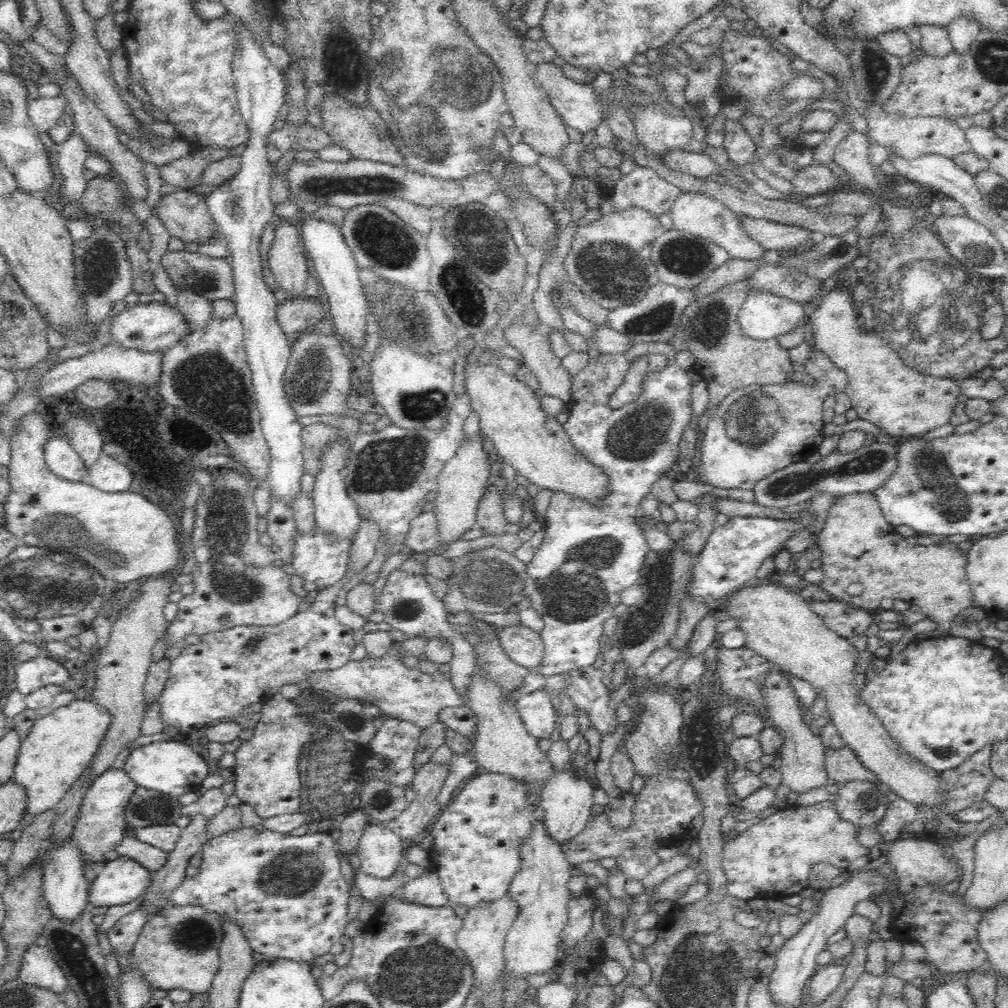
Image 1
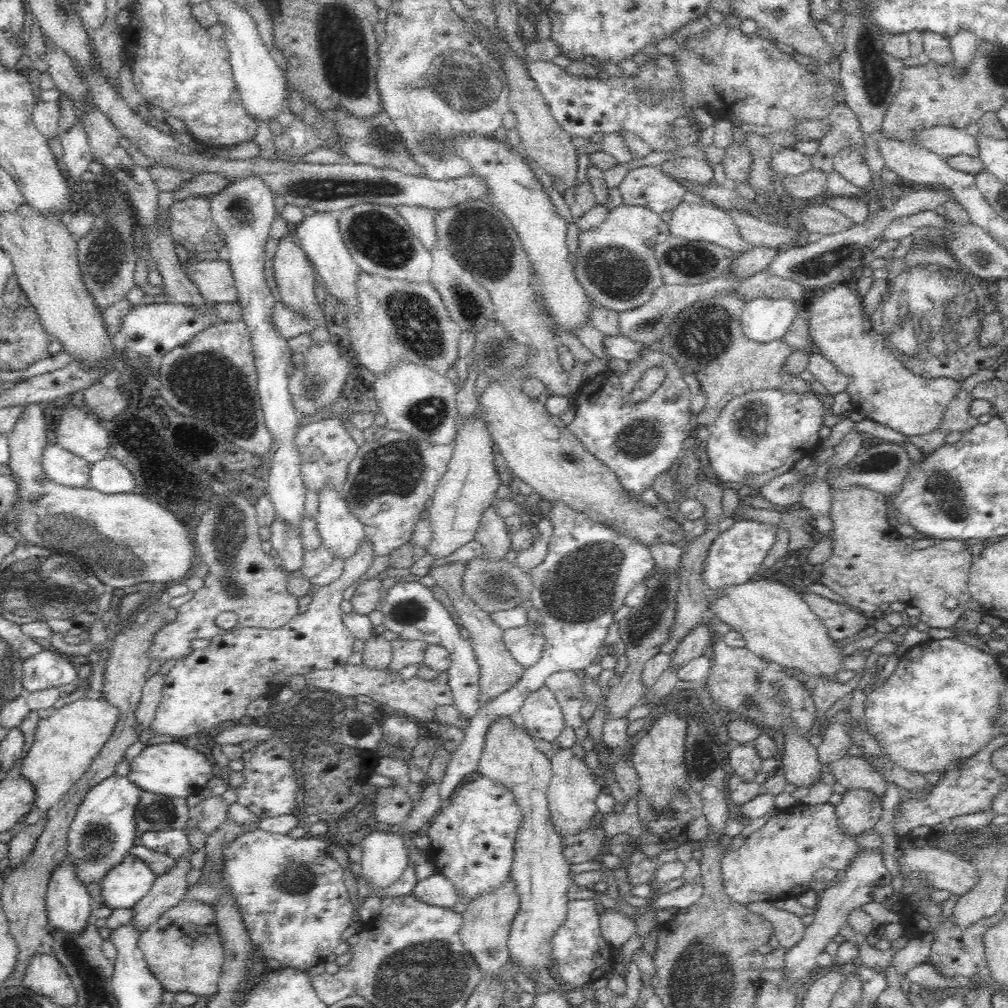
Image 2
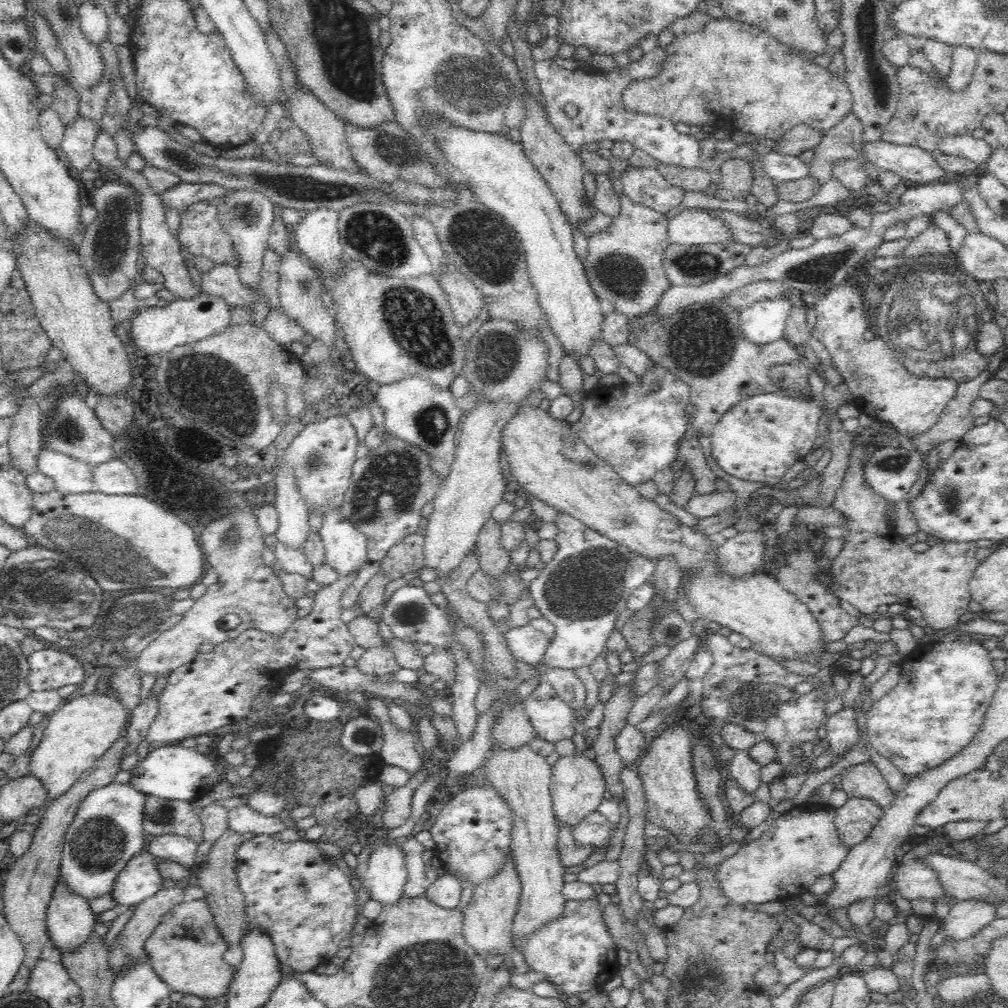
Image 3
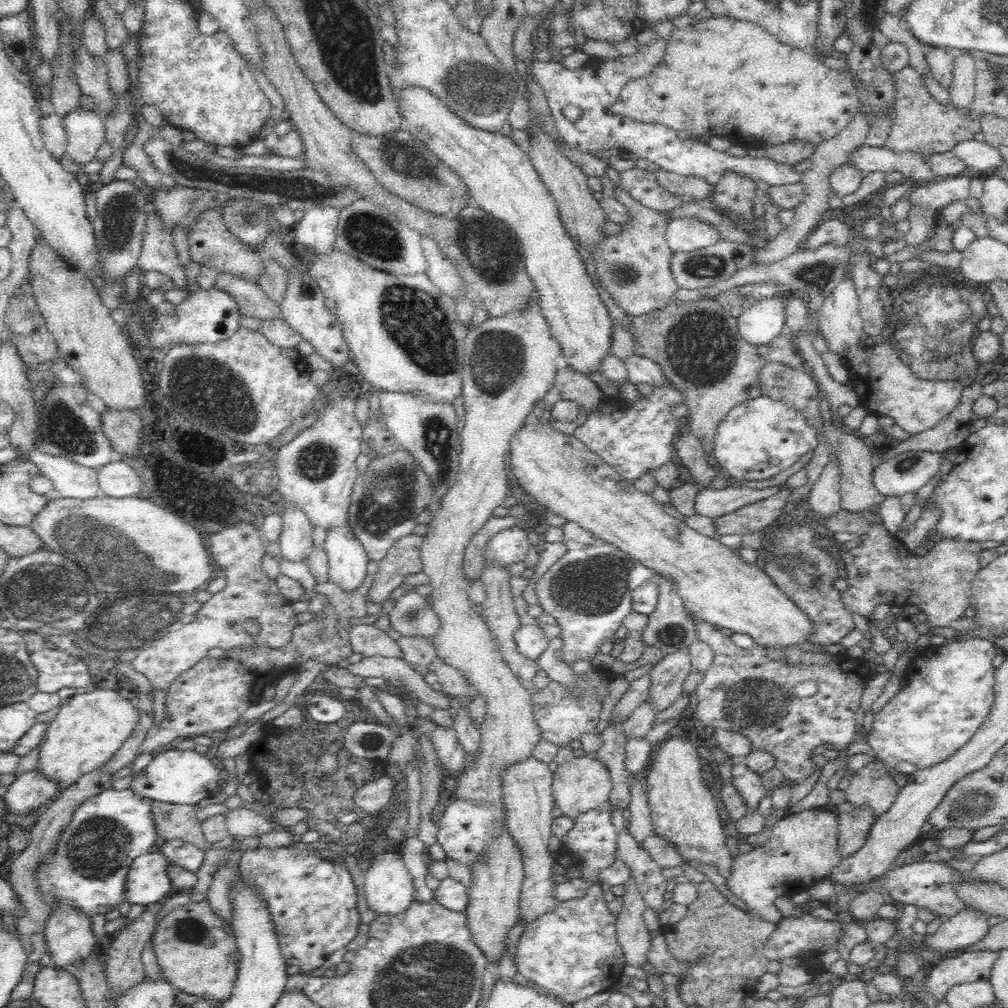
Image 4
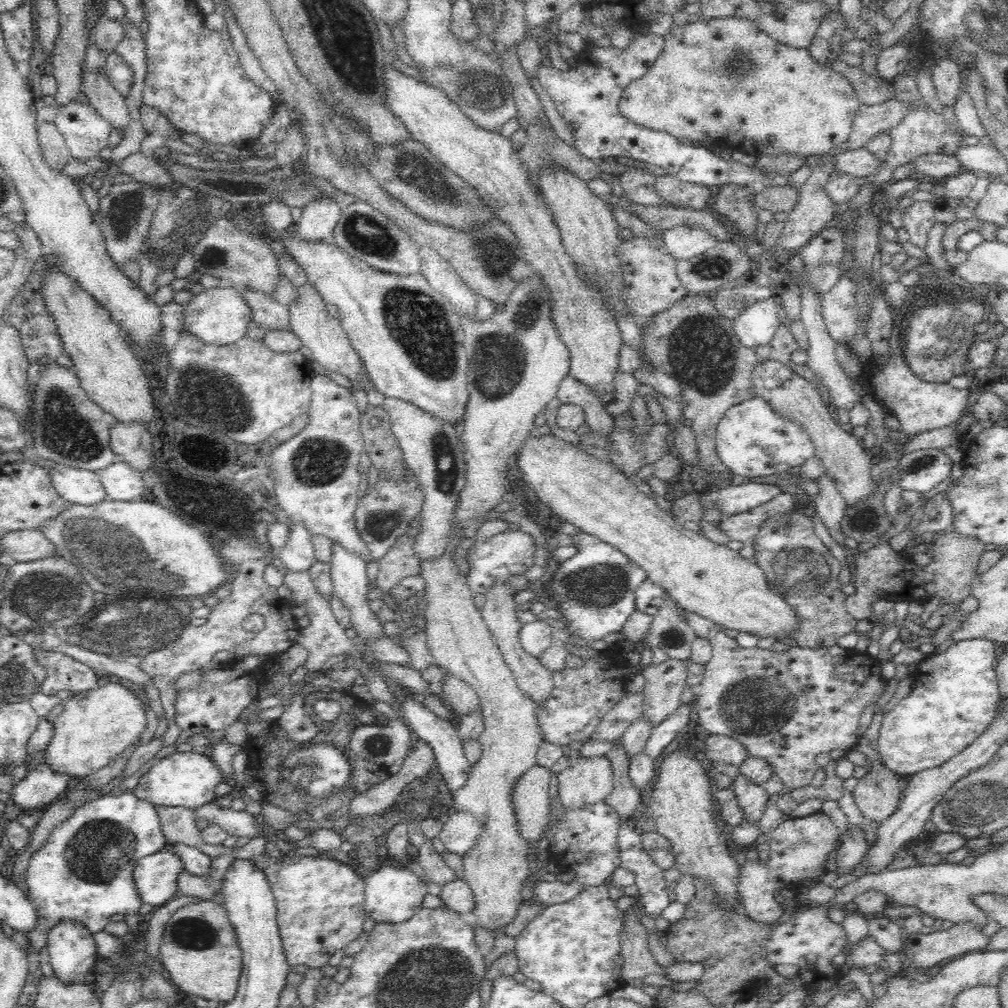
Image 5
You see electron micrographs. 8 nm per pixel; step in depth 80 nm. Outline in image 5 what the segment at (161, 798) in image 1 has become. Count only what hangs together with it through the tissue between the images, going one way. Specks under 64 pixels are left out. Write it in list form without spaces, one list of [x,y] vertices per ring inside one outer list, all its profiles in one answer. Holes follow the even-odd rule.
[[[157,806],[160,825],[166,837],[172,845],[185,844],[201,850],[212,858],[231,856],[238,858],[237,848],[225,848],[224,845],[212,846],[204,844],[200,839],[201,832],[198,830],[194,811],[186,807],[163,807]]]

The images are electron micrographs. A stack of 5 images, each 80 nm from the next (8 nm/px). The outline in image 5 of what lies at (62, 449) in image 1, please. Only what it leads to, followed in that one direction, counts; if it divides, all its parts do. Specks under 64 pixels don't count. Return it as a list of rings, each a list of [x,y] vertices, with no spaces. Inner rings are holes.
[[[56,464],[55,469],[49,471],[49,473],[52,479],[52,486],[54,486],[56,492],[58,492],[64,500],[67,500],[68,503],[87,507],[109,500],[98,472],[68,468],[64,465]]]

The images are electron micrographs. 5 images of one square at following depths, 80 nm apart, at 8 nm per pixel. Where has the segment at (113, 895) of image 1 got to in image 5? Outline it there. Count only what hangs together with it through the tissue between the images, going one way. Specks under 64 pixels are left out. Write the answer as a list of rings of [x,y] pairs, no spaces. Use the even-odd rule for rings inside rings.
[[[170,848],[141,858],[133,877],[142,902],[160,906],[174,899],[179,874],[184,871],[182,859]]]

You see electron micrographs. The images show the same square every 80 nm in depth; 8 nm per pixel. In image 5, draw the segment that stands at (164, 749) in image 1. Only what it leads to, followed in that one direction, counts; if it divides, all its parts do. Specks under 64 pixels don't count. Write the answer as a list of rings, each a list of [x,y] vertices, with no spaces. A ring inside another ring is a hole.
[[[179,748],[175,749],[175,753],[159,759],[158,764],[153,764],[140,779],[133,794],[155,807],[186,807],[194,811],[216,800],[214,792],[220,782],[222,774],[210,756]]]

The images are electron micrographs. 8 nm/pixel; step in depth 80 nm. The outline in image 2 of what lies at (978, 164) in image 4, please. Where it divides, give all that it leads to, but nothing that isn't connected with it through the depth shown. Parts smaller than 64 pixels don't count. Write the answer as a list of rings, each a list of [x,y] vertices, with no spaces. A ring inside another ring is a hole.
[[[940,126],[938,128],[932,128],[932,130],[926,130],[926,132],[922,132],[922,134],[919,135],[919,137],[916,138],[913,143],[908,144],[914,144],[922,146],[924,148],[928,148],[930,151],[934,152],[938,157],[942,157],[943,159],[948,156],[954,157],[955,155],[964,155],[970,157],[980,156],[980,143],[978,143],[978,138],[974,138],[974,136],[969,136],[966,131],[957,130],[956,128]]]

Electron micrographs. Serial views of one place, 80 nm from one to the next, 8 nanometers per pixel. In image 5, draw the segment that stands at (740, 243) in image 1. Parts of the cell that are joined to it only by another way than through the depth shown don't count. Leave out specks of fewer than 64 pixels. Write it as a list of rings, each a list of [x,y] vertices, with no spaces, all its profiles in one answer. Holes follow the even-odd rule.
[[[684,225],[664,231],[662,239],[665,242],[666,251],[676,259],[676,262],[700,256],[714,248],[718,241],[704,230]]]

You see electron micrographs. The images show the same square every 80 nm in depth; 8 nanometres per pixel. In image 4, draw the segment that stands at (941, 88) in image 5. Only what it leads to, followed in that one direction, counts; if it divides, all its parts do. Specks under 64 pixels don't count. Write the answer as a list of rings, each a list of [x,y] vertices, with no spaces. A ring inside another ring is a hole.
[[[925,47],[925,58],[933,80],[945,91],[950,93],[954,78],[954,62],[963,55],[958,49]]]

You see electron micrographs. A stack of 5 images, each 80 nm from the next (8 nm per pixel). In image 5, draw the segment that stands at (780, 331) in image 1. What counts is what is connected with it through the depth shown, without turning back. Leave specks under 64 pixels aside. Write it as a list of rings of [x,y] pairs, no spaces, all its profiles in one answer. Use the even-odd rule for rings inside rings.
[[[772,296],[754,303],[730,321],[740,343],[754,350],[758,346],[769,345],[783,318],[780,306],[776,305],[775,296]]]

